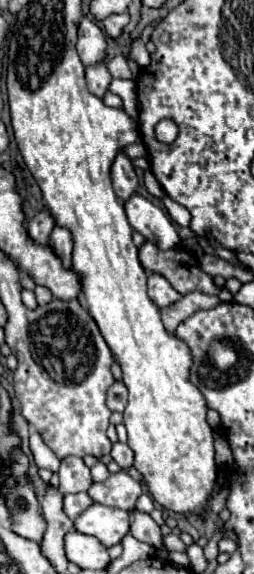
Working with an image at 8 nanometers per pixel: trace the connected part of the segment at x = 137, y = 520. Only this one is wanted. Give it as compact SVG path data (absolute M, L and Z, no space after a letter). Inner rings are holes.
M134 511L132 519L130 519L130 533L142 541L152 545L154 549L164 549L164 535L160 533L160 527L154 523L154 519L148 513L140 513Z

